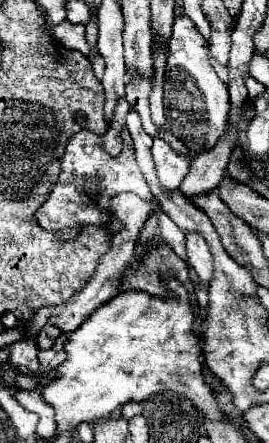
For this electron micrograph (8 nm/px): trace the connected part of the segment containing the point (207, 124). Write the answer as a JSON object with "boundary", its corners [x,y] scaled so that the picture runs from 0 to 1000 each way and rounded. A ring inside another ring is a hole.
{"boundary":[[[658,38],[628,88],[613,151],[613,269],[636,300],[703,336],[710,350],[777,341],[829,314],[851,287],[851,210],[844,192],[807,174],[777,133],[777,97],[710,43]]]}

